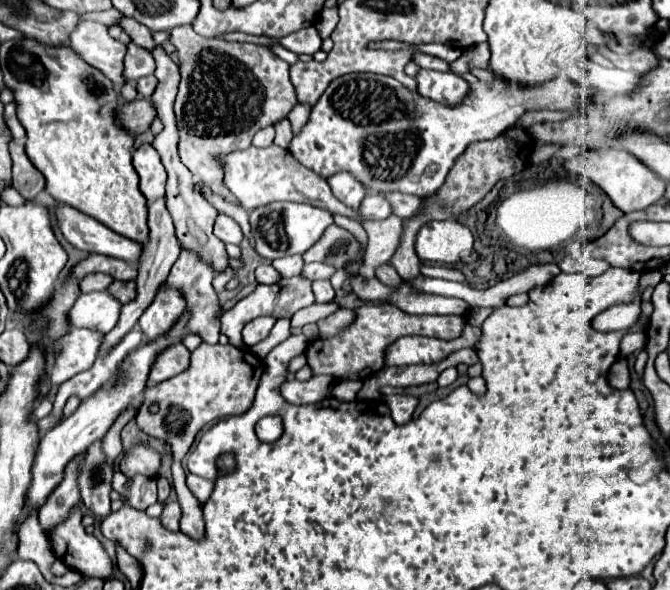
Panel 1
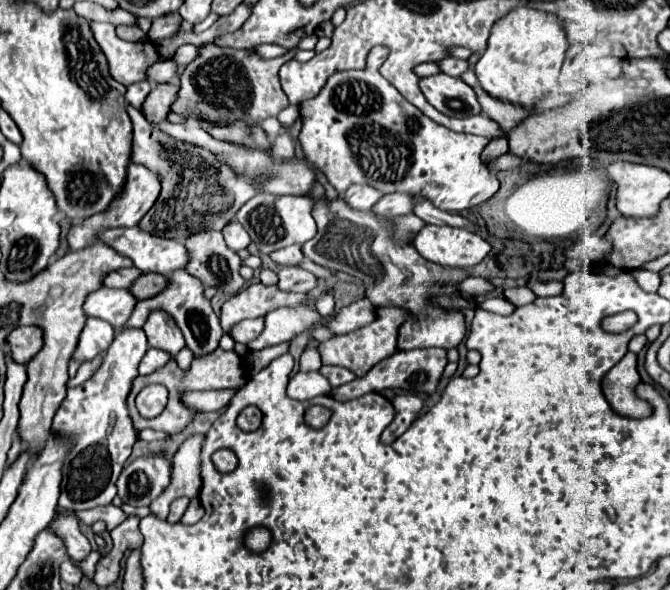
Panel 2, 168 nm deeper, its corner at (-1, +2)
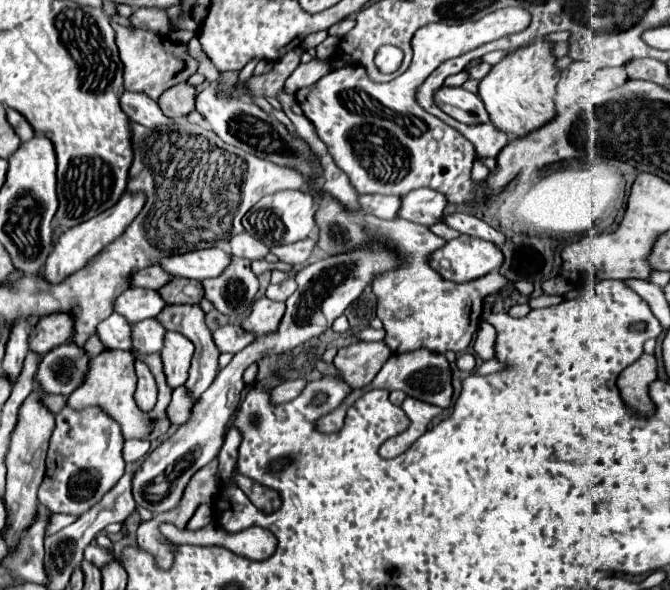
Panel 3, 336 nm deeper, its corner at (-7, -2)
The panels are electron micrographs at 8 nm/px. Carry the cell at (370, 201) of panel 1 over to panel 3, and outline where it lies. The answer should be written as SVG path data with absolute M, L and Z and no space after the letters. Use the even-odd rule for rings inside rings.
M422 188L406 194L402 198L402 206L398 210L398 216L422 226L432 226L440 222L442 210L446 206L446 198L438 194L436 190Z

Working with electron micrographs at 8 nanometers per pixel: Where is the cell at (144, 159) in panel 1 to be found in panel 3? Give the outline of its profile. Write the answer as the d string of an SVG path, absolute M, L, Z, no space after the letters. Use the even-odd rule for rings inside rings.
M124 192L122 198L118 200L116 206L112 206L110 210L94 216L92 220L86 220L74 228L68 228L58 242L54 244L54 250L50 254L50 258L46 260L44 266L44 276L48 278L48 282L62 282L66 276L70 276L72 272L80 270L90 258L94 258L104 246L108 246L114 238L122 236L124 230L136 220L136 216L142 212L146 204L146 194L144 192Z

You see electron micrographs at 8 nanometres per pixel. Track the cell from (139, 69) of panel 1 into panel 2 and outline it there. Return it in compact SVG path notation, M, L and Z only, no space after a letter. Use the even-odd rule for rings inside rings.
M166 60L166 62L156 62L150 70L148 70L148 80L152 84L158 84L158 82L172 82L176 80L178 76L178 66L172 62L172 60Z

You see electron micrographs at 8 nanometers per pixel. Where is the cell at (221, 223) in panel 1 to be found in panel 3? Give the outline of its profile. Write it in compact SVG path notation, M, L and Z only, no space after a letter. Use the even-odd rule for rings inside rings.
M248 232L236 234L236 236L230 240L230 246L232 246L232 254L234 254L234 256L248 258L248 260L260 260L260 258L264 258L264 256L270 252L260 240L252 238Z

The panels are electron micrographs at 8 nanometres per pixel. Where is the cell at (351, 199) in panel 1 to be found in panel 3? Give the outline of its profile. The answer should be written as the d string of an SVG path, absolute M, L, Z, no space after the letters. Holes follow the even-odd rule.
M362 194L362 196L358 196L358 204L366 214L392 220L392 218L398 216L400 198L394 198L394 196L386 198L386 196L380 196L380 194Z

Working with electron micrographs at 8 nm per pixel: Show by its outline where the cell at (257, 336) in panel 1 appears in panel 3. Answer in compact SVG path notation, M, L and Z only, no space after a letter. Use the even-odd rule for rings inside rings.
M228 324L228 326L214 330L214 342L218 342L220 352L236 354L238 350L246 348L254 340L256 340L256 336L252 332L240 328L240 326L234 326L234 324Z

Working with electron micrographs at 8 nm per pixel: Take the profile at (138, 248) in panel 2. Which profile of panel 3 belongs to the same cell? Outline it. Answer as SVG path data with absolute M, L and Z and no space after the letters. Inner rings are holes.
M222 248L192 250L192 252L186 252L186 254L166 256L166 258L160 260L160 268L166 274L182 276L182 278L194 278L194 280L214 278L228 264L230 264L230 256Z

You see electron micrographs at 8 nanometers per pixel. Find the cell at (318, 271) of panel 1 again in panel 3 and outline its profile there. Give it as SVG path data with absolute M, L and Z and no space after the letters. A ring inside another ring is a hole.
M290 276L290 278L286 278L282 284L270 284L268 286L268 290L266 290L266 296L270 298L270 300L286 300L286 298L290 298L292 294L294 294L294 290L298 288L298 284L296 284L296 280Z

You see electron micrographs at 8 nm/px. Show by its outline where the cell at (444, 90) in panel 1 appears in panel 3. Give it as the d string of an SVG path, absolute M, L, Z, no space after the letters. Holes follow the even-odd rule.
M442 86L434 94L434 102L442 112L464 124L480 124L490 120L484 102L478 98L478 94L472 94L464 88Z

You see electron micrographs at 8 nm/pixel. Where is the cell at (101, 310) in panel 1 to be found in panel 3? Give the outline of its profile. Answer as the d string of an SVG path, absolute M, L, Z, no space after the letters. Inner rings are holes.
M128 288L114 300L114 312L124 316L128 324L136 324L146 318L154 318L162 310L162 304L166 302L156 294L156 290Z

